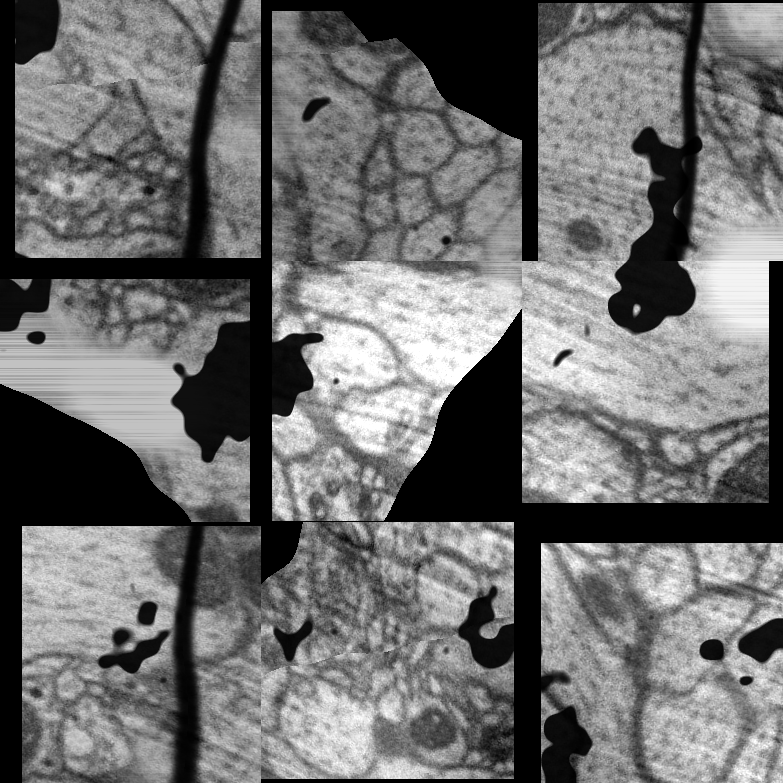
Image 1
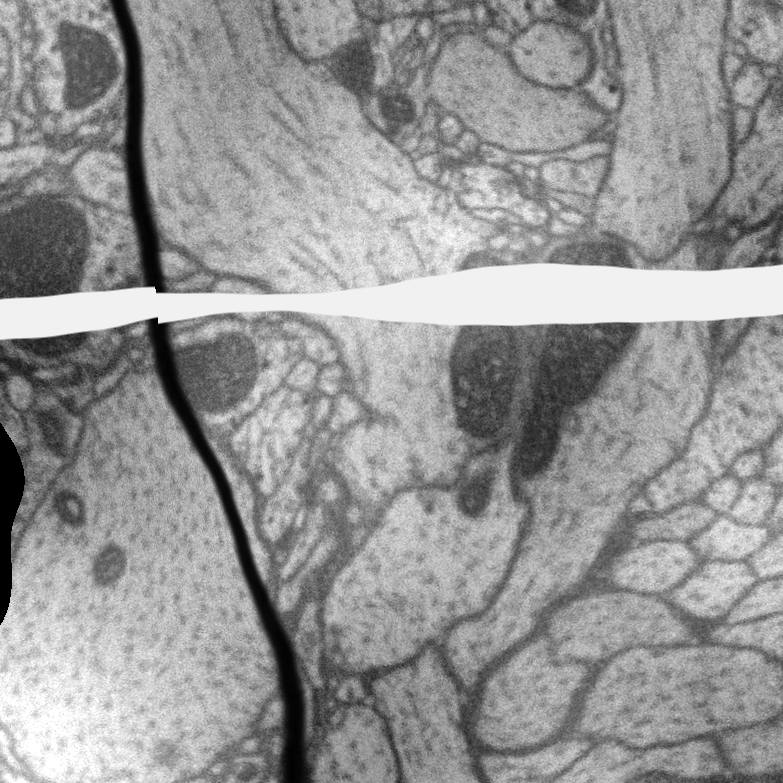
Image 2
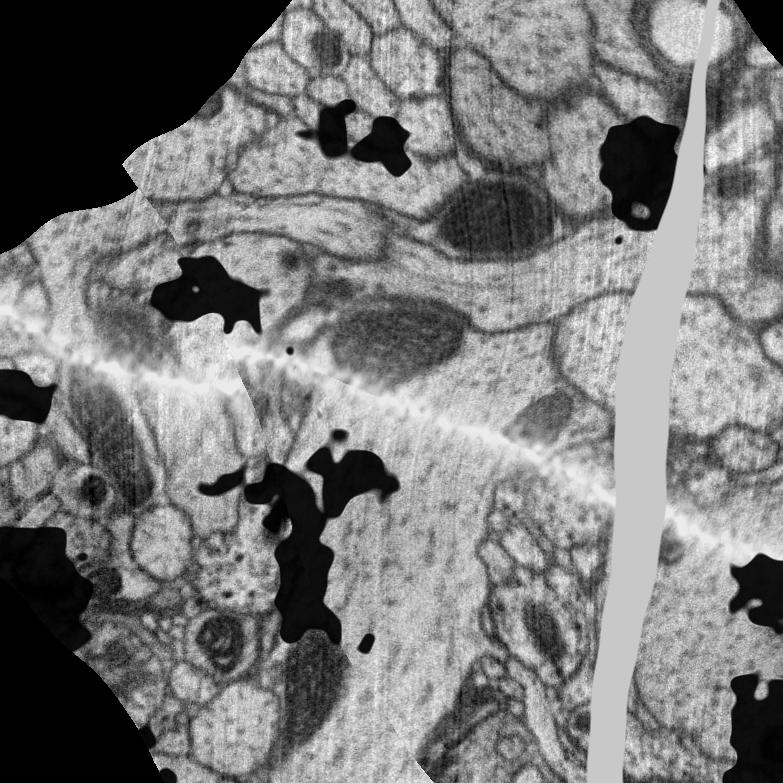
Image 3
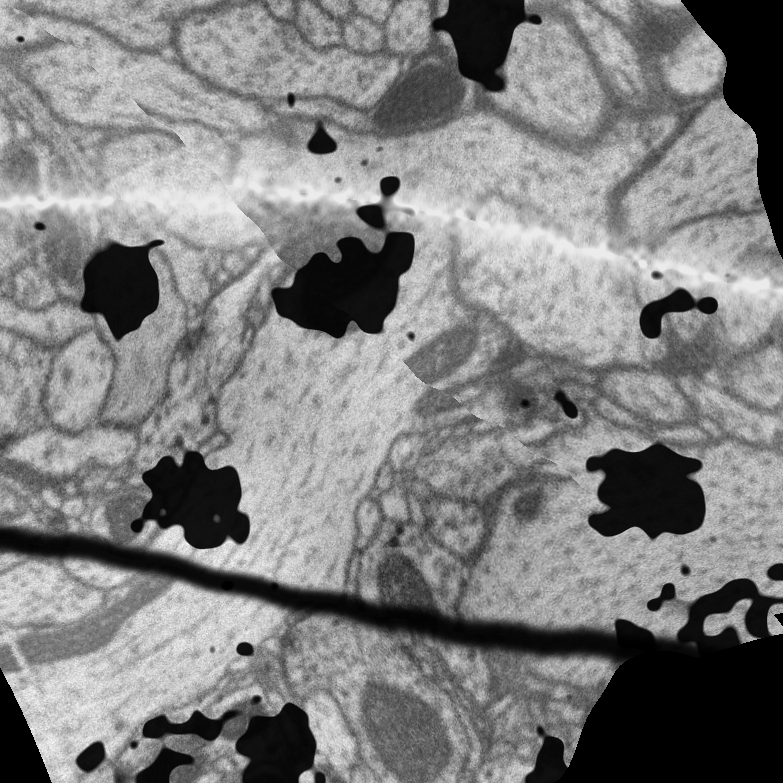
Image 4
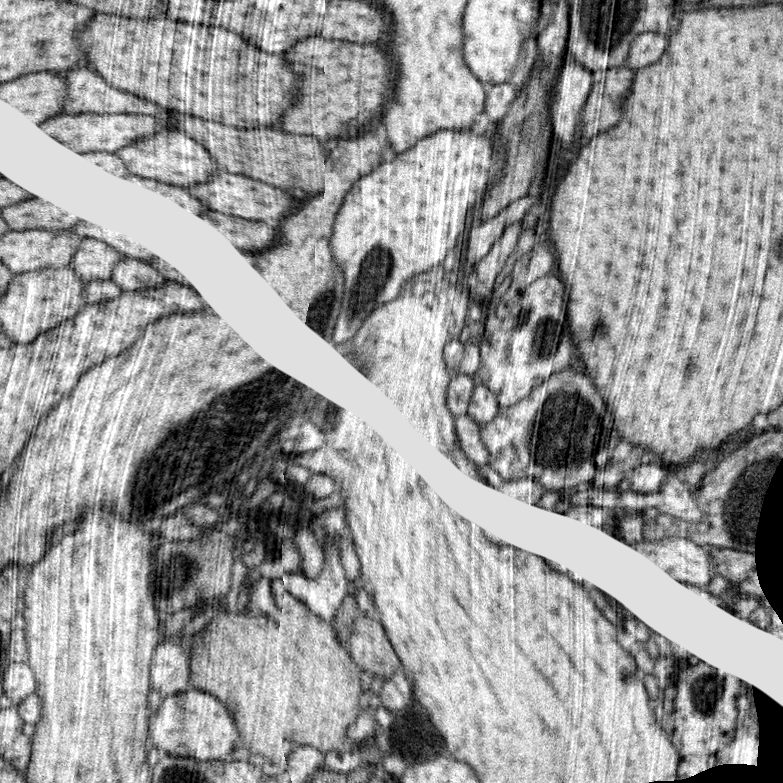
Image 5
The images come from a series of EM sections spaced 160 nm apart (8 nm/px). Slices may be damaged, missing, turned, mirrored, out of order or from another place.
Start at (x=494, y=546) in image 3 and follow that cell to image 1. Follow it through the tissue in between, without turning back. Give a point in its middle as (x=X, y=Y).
(x=48, y=667)

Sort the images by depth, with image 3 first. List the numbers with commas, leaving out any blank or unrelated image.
3, 4, 1, 2, 5

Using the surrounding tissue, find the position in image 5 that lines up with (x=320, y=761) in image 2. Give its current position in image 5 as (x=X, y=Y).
(x=535, y=17)

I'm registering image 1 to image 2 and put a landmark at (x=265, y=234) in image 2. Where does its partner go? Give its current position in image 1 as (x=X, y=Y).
(x=709, y=367)

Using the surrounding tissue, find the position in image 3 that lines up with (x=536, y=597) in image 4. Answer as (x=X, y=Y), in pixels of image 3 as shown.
(x=674, y=624)

